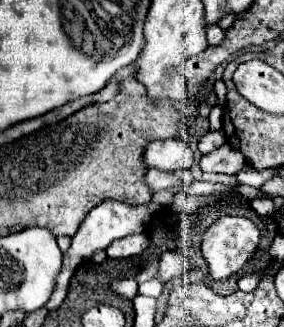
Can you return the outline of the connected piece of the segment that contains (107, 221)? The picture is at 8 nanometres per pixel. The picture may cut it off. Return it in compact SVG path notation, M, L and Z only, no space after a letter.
M193 180L187 186L178 186L177 188L173 188L173 190L161 190L157 192L157 194L152 196L151 202L143 206L129 206L129 204L121 204L121 202L115 202L115 200L105 200L103 204L95 206L85 216L85 220L81 222L77 234L71 240L69 252L63 256L63 270L61 270L61 276L57 280L57 290L53 292L53 296L51 296L51 300L49 300L49 304L45 308L59 308L61 302L65 300L67 282L73 276L73 262L77 262L77 260L89 260L89 256L93 252L105 250L111 242L119 240L119 238L125 238L125 236L131 236L131 234L137 234L137 232L145 232L145 228L149 224L149 214L151 214L151 208L153 206L167 205L179 191L189 192L189 194L195 194L195 196L203 196L203 194L213 194L213 192L221 192L221 190L229 190L229 188L233 188L233 186L221 186L221 184L209 184L209 182L197 182L197 180Z

